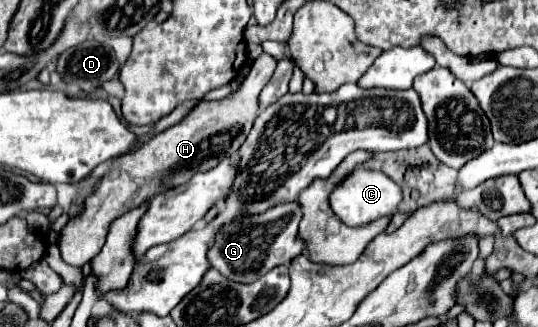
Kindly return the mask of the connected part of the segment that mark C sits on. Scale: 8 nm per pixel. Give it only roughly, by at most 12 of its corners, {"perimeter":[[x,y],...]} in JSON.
{"perimeter":[[357,168],[335,188],[333,212],[347,226],[393,216],[401,188]]}

